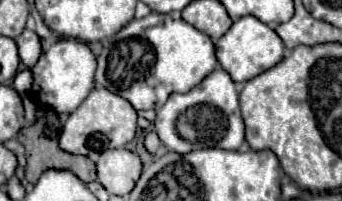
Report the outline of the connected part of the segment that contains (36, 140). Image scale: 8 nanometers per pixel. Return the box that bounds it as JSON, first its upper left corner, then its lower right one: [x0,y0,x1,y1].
[18,110,96,184]

